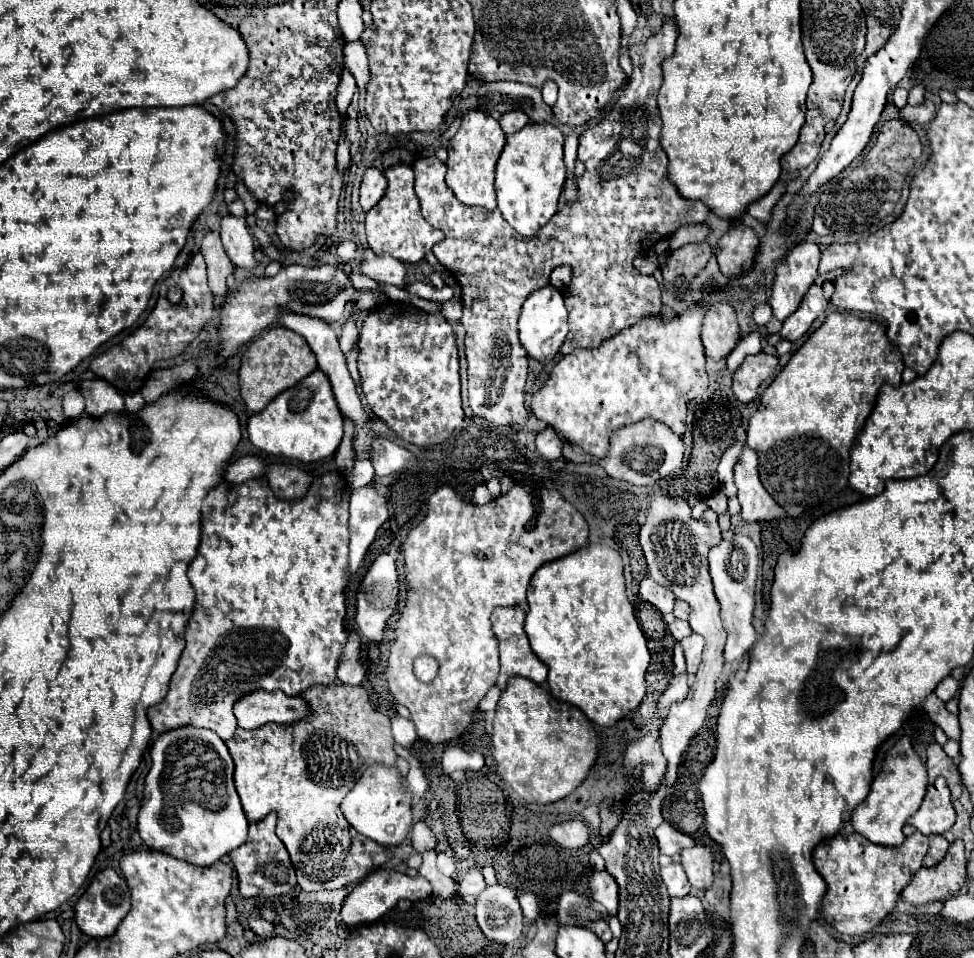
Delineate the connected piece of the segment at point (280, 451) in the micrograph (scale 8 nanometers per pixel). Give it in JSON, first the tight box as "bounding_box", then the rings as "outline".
{"bounding_box":[248,370,344,464],"outline":[[[316,370],[288,392],[278,394],[262,412],[252,414],[248,420],[248,436],[258,450],[270,456],[308,464],[334,456],[342,440],[342,424],[344,418],[330,392],[330,382],[322,370]]]}

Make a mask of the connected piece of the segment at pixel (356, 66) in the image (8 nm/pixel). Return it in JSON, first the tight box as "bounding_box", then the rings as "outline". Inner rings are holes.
{"bounding_box":[344,40,370,92],"outline":[[[360,40],[348,42],[344,46],[344,64],[350,70],[350,74],[356,78],[358,90],[364,92],[370,82],[370,70],[368,70],[368,56],[366,56],[364,44]]]}

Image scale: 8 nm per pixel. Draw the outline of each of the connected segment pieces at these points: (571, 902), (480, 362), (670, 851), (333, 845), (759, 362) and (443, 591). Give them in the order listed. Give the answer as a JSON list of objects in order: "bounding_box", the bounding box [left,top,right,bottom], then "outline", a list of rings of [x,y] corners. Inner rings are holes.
[{"bounding_box":[558,890,612,942],"outline":[[[572,890],[564,892],[558,900],[558,922],[560,926],[582,926],[592,930],[602,942],[612,940],[612,932],[608,928],[608,914],[606,910],[590,900],[584,898]]]},{"bounding_box":[414,20,710,426],"outline":[[[666,20],[662,30],[656,34],[656,36],[650,36],[646,42],[642,42],[640,46],[630,46],[630,56],[632,56],[632,62],[634,62],[634,74],[630,76],[628,84],[626,84],[626,90],[620,92],[620,98],[618,102],[614,102],[612,106],[612,114],[608,114],[604,120],[600,120],[598,124],[590,126],[582,136],[580,136],[580,144],[578,144],[578,152],[584,152],[584,166],[586,166],[586,174],[584,178],[578,178],[578,186],[580,186],[580,196],[578,196],[578,202],[572,206],[572,208],[562,208],[556,212],[554,220],[550,220],[550,224],[546,224],[546,228],[542,228],[542,232],[538,232],[538,236],[530,236],[530,240],[526,240],[524,236],[514,236],[514,230],[510,228],[510,224],[506,224],[506,220],[502,218],[502,214],[498,210],[484,210],[484,208],[468,208],[464,204],[460,204],[456,200],[456,196],[450,192],[450,188],[446,186],[444,182],[444,176],[442,176],[442,162],[432,156],[432,158],[418,158],[414,162],[414,174],[416,174],[416,196],[420,200],[420,206],[422,206],[422,216],[426,218],[428,224],[440,228],[446,238],[442,242],[438,242],[434,246],[434,256],[448,268],[454,272],[458,284],[462,286],[462,304],[464,304],[464,314],[462,314],[462,326],[466,328],[466,358],[468,358],[468,398],[470,398],[470,408],[474,410],[476,416],[482,416],[486,418],[488,422],[496,424],[496,426],[510,426],[510,424],[526,424],[528,420],[528,410],[524,406],[524,378],[526,378],[526,360],[524,360],[524,346],[520,344],[520,338],[518,338],[518,316],[520,316],[520,308],[526,300],[526,296],[534,290],[534,288],[542,288],[542,284],[548,284],[548,278],[550,278],[550,272],[560,266],[560,264],[570,264],[572,270],[574,270],[574,278],[570,282],[570,288],[564,290],[564,296],[566,296],[566,308],[568,308],[568,324],[570,327],[568,334],[568,340],[564,342],[564,348],[566,344],[600,344],[604,342],[606,338],[612,338],[614,334],[618,334],[622,328],[626,326],[632,326],[636,324],[642,316],[646,314],[658,314],[660,312],[660,286],[656,282],[656,278],[650,278],[650,276],[642,276],[634,266],[632,266],[633,259],[640,255],[645,249],[646,244],[654,244],[666,236],[672,236],[680,226],[686,226],[686,224],[698,224],[698,222],[704,222],[710,214],[710,208],[700,202],[700,200],[684,200],[678,192],[678,188],[668,180],[668,158],[660,146],[660,130],[662,130],[662,120],[660,120],[660,114],[658,114],[658,106],[656,106],[656,96],[658,96],[658,90],[662,86],[662,60],[666,60],[666,56],[670,58],[672,52],[674,52],[674,42],[676,42],[676,24],[672,20]]]},{"bounding_box":[654,822,694,856],"outline":[[[668,822],[660,824],[654,834],[656,834],[656,840],[658,840],[658,844],[660,844],[660,852],[666,854],[666,856],[676,856],[676,854],[680,854],[684,848],[694,846],[694,838],[692,838],[692,836],[680,832],[678,828],[674,828],[674,826],[668,824]]]},{"bounding_box":[226,684,398,892],"outline":[[[332,684],[330,688],[310,688],[310,692],[306,692],[306,702],[310,704],[310,708],[314,708],[314,716],[310,716],[308,720],[302,720],[302,722],[294,722],[294,724],[264,724],[260,728],[254,728],[254,730],[242,730],[238,728],[238,732],[226,742],[228,744],[228,750],[232,754],[232,760],[234,760],[234,784],[236,784],[236,790],[238,790],[238,796],[242,800],[242,808],[244,808],[244,814],[248,818],[248,822],[258,822],[262,820],[264,816],[268,816],[270,812],[276,812],[278,814],[278,838],[284,842],[284,846],[288,848],[290,852],[290,860],[296,868],[296,876],[298,876],[298,884],[304,892],[312,892],[312,890],[324,890],[324,888],[344,888],[346,884],[356,884],[360,882],[374,866],[380,866],[388,860],[388,852],[386,848],[382,848],[380,844],[376,844],[374,840],[368,840],[368,838],[362,838],[348,822],[346,818],[342,816],[340,812],[340,802],[346,798],[346,794],[354,788],[354,784],[358,782],[358,778],[364,774],[364,770],[372,764],[386,764],[386,766],[394,766],[396,760],[398,760],[398,754],[394,754],[394,736],[390,732],[390,718],[380,714],[378,710],[374,710],[372,702],[370,702],[370,694],[364,686],[350,686],[350,684]]]},{"bounding_box":[734,352,778,402],"outline":[[[758,352],[754,356],[746,356],[738,372],[734,374],[734,396],[740,402],[752,402],[758,398],[758,388],[764,380],[768,380],[778,366],[778,358],[766,352]]]},{"bounding_box":[386,484,588,742],"outline":[[[516,484],[506,494],[498,496],[496,500],[490,500],[486,506],[472,506],[472,504],[464,502],[460,496],[456,496],[456,492],[450,486],[440,486],[430,496],[430,500],[428,500],[428,516],[416,528],[410,530],[408,538],[402,544],[402,554],[404,554],[404,562],[406,562],[404,574],[406,574],[406,580],[410,582],[410,590],[408,590],[408,600],[404,604],[402,616],[400,616],[400,624],[396,628],[396,640],[394,640],[392,648],[390,648],[390,656],[388,656],[390,662],[388,662],[388,672],[386,672],[386,680],[390,684],[390,692],[392,692],[392,696],[394,696],[394,700],[398,704],[404,704],[412,712],[412,722],[416,724],[416,734],[418,734],[420,740],[426,740],[426,742],[450,742],[450,740],[456,740],[470,726],[478,702],[484,698],[488,688],[496,684],[496,676],[498,676],[498,640],[496,640],[496,636],[492,632],[492,624],[490,624],[492,610],[496,606],[518,606],[518,604],[522,604],[526,600],[526,588],[528,588],[528,582],[530,582],[534,570],[540,568],[542,564],[550,562],[550,560],[556,560],[560,556],[566,556],[566,554],[582,548],[586,544],[586,540],[588,540],[588,524],[586,524],[584,516],[554,490],[546,490],[546,492],[540,492],[538,496],[530,496],[526,492],[526,488]],[[476,552],[482,552],[484,556],[478,558]],[[420,654],[428,654],[428,656],[436,658],[438,664],[440,664],[438,676],[434,678],[432,684],[420,682],[414,676],[414,672],[412,672],[412,662]]]}]

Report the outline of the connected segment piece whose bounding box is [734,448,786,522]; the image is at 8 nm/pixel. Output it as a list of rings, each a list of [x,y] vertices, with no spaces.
[[[744,448],[738,466],[734,466],[734,482],[742,506],[740,516],[746,522],[772,522],[786,518],[784,508],[774,502],[758,478],[758,458],[754,450]]]

